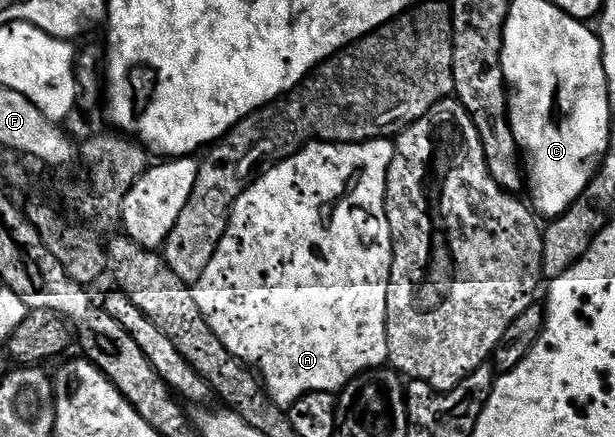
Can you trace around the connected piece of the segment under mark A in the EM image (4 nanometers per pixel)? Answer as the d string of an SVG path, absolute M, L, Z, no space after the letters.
M377 138L374 142L312 142L298 154L285 158L278 166L266 170L245 189L243 196L237 198L229 214L227 232L211 256L211 264L203 268L203 276L192 287L195 304L207 320L211 332L240 362L255 368L266 394L273 399L276 406L288 408L305 394L311 392L340 392L352 378L357 378L367 370L384 367L389 360L387 348L387 288L393 263L393 237L391 224L387 220L385 197L387 196L387 176L393 159L392 141Z

